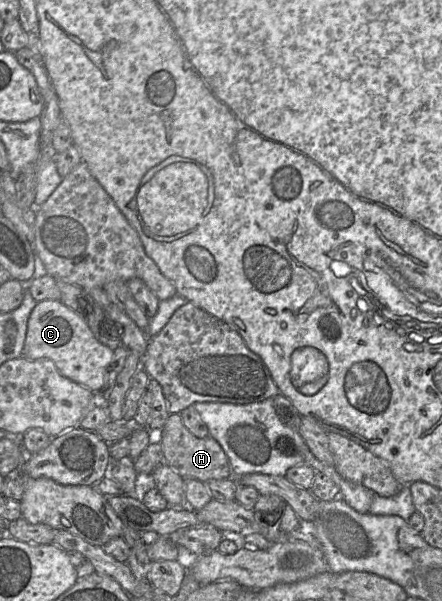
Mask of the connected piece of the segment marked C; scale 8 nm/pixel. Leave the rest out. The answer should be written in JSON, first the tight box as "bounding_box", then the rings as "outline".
{"bounding_box":[22,300,114,393],"outline":[[[43,300],[33,308],[27,325],[22,356],[28,359],[49,358],[59,372],[93,393],[102,392],[107,367],[114,351],[102,344],[86,321],[60,300]]]}

